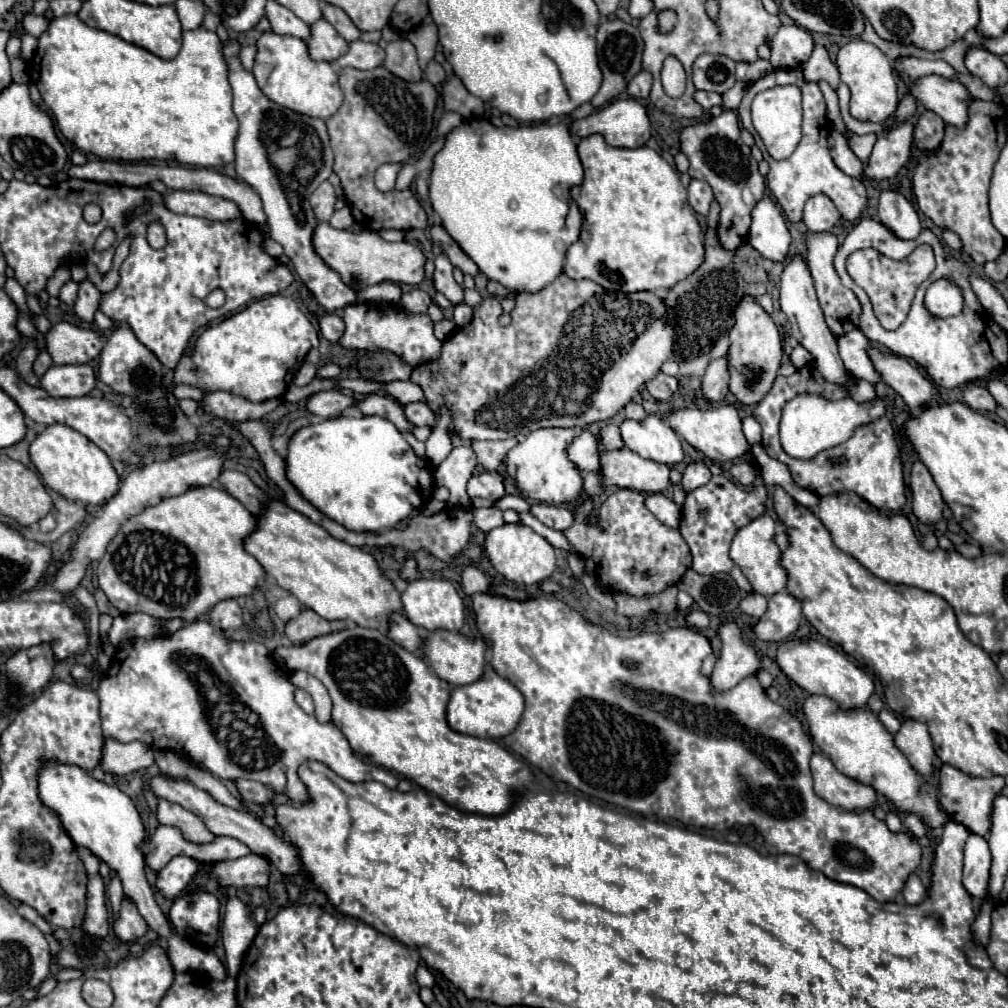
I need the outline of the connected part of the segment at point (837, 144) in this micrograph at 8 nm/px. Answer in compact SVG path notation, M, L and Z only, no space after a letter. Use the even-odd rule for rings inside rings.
M833 130L831 136L829 136L829 148L831 148L833 162L837 164L839 170L843 170L845 174L849 174L849 176L853 176L857 180L865 180L863 162L853 154L853 150L849 148L849 144L847 144L843 134Z

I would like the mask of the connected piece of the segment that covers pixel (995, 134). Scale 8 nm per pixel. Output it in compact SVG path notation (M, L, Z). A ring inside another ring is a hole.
M973 100L969 106L969 122L963 130L945 128L945 138L935 156L921 156L913 176L917 204L939 228L959 234L963 250L977 262L999 258L1005 250L1005 238L995 230L987 206L987 190L993 166L1007 142L1005 108L995 102Z

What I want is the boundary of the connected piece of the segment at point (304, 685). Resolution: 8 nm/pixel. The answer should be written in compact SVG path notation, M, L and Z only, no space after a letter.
M299 670L291 672L289 680L295 688L301 688L311 694L311 698L315 702L315 718L323 724L331 722L331 698L329 698L327 688L323 684L315 676L311 676L307 672L299 672Z

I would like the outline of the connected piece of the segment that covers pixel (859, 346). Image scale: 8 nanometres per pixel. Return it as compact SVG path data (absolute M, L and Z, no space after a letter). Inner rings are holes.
M851 330L837 342L839 342L839 356L851 376L855 376L859 380L867 380L871 384L877 384L881 380L879 372L875 370L869 354L867 354L869 340L863 336L861 330Z

